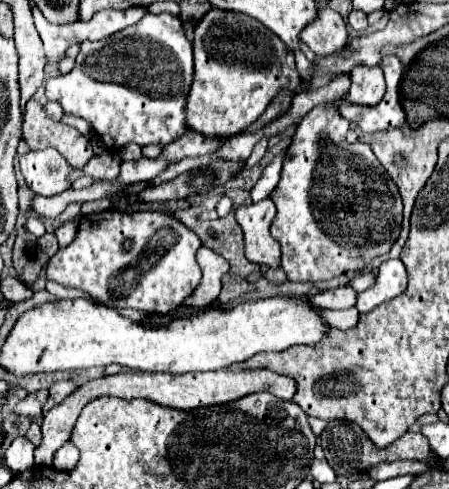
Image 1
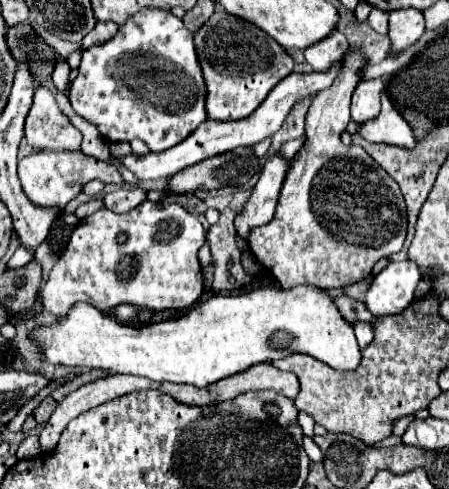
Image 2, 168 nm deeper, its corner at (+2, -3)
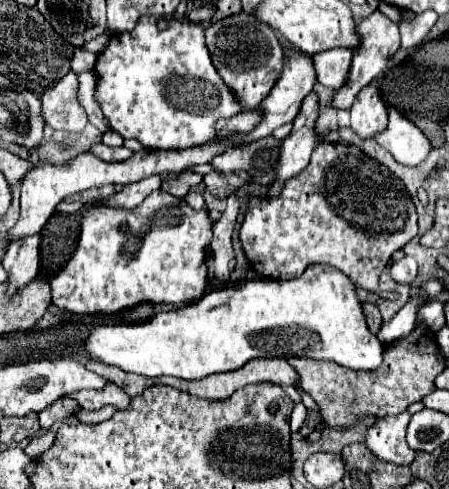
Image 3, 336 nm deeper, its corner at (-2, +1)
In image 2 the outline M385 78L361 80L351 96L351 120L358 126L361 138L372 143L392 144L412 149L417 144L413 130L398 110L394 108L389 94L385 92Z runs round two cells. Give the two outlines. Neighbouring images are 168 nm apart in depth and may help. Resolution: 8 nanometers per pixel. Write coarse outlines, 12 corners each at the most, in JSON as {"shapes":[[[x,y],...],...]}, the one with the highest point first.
{"shapes":[[[385,78],[361,80],[351,96],[357,125],[381,111]],[[381,95],[376,118],[358,126],[361,138],[372,143],[412,149],[413,130]]]}

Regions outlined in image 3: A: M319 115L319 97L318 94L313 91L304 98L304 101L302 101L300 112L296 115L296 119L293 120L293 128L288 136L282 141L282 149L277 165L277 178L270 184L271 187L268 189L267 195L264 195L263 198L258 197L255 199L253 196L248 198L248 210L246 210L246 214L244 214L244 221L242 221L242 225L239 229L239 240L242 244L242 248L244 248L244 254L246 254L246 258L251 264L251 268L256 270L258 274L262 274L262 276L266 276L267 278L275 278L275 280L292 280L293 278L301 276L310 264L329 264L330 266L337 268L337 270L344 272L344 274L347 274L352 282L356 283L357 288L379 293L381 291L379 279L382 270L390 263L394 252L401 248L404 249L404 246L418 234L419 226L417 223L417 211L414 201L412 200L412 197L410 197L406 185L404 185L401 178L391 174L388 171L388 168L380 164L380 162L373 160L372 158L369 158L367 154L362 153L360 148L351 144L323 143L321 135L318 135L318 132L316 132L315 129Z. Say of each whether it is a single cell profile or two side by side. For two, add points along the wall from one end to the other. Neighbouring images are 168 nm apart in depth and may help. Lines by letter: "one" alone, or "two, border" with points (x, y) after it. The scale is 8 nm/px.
A: two, border (322, 143), (312, 151), (303, 169), (289, 177), (277, 194), (266, 195)

